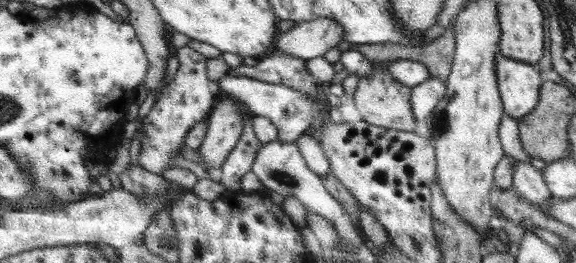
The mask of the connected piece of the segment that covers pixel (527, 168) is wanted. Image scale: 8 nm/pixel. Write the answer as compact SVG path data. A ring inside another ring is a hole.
M519 160L514 162L512 188L535 205L548 204L553 197L550 189L547 188L547 181L543 180L542 171L530 163Z

